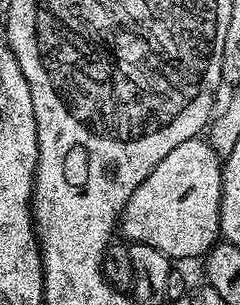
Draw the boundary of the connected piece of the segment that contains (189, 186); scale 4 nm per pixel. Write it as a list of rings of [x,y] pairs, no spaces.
[[[198,137],[183,141],[183,145],[175,145],[155,169],[131,193],[127,205],[121,211],[119,220],[120,234],[125,234],[129,243],[151,245],[151,249],[159,249],[171,261],[177,259],[200,260],[209,254],[219,242],[221,225],[221,194],[223,193],[222,156],[204,138]]]

